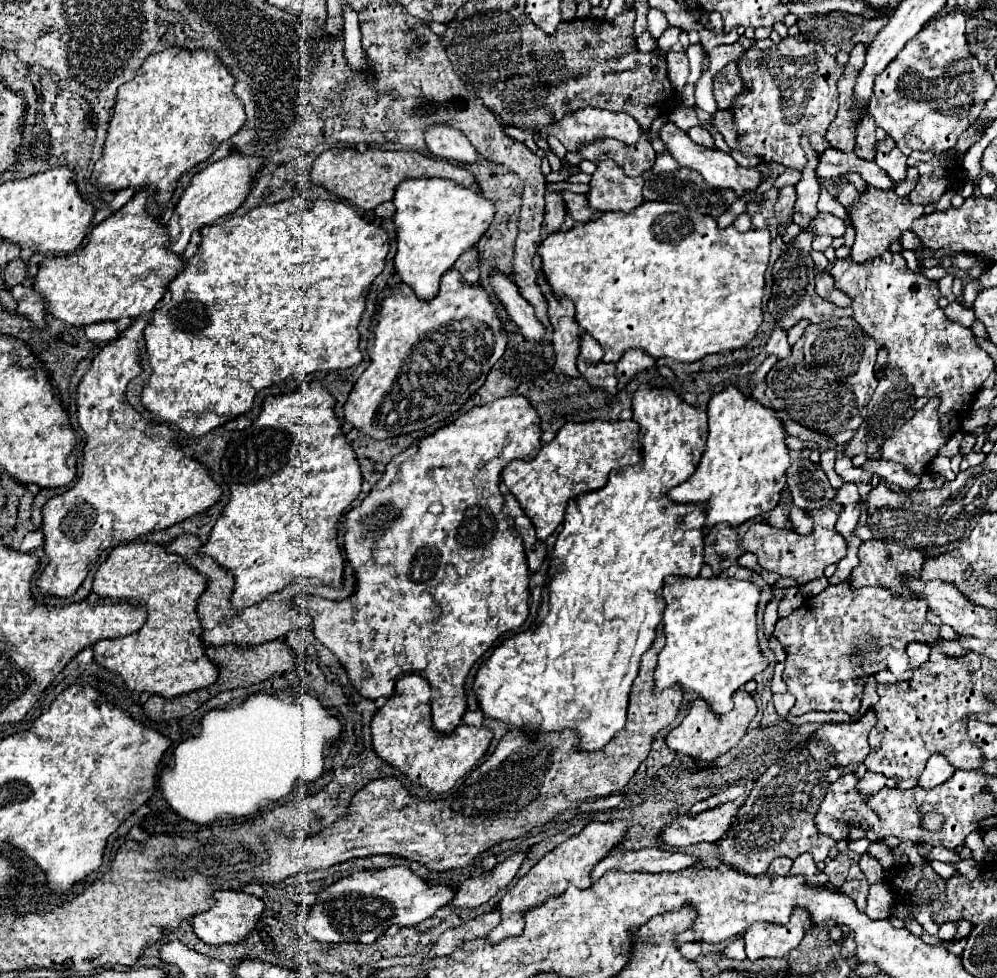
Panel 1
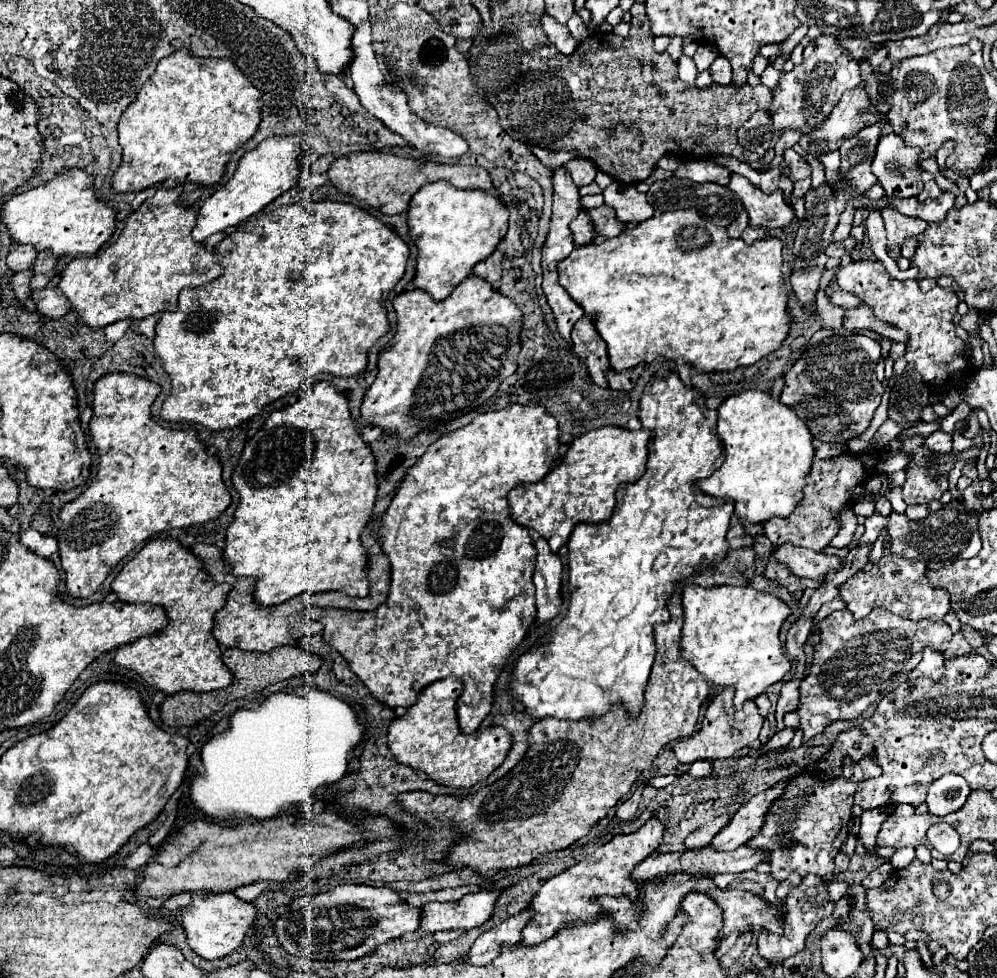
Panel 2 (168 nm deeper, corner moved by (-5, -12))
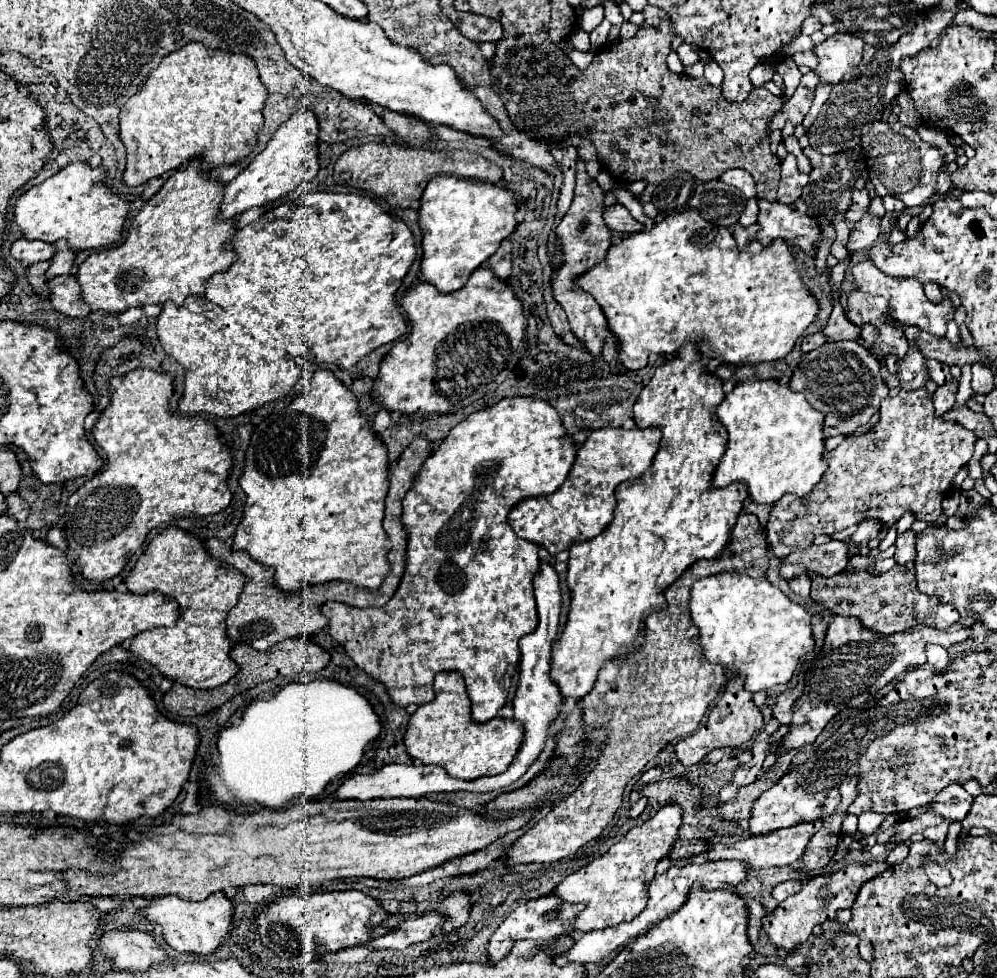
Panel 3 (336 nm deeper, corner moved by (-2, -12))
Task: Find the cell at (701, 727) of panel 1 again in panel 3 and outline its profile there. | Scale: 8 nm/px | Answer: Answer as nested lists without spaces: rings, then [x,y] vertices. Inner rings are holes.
[[[734,676],[728,680],[722,698],[718,700],[718,704],[708,714],[706,724],[700,726],[698,732],[686,736],[684,740],[680,740],[676,744],[676,756],[684,766],[698,764],[704,760],[706,754],[710,754],[716,748],[738,748],[738,746],[750,742],[754,732],[758,732],[762,726],[764,726],[762,714],[760,714],[758,706],[752,702],[752,694],[744,690],[742,676]]]

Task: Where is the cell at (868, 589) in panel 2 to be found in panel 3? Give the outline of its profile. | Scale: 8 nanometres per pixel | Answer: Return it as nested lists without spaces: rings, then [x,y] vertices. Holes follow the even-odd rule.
[[[914,564],[894,566],[884,574],[868,574],[868,572],[838,572],[832,578],[824,578],[820,574],[808,572],[812,580],[810,598],[832,614],[840,616],[856,616],[864,628],[874,628],[878,634],[894,634],[904,632],[916,626],[930,628],[948,628],[960,620],[958,610],[952,604],[940,604],[936,596],[926,596],[916,588]]]

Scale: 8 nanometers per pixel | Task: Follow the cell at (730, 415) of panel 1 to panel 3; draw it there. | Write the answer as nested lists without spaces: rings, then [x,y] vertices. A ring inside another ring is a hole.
[[[746,380],[734,386],[732,392],[726,394],[722,404],[716,410],[720,422],[728,430],[728,446],[726,452],[716,468],[714,474],[714,486],[728,486],[732,482],[746,482],[748,492],[754,502],[758,504],[774,504],[780,500],[784,494],[794,494],[794,496],[808,496],[812,488],[818,484],[822,474],[826,472],[826,462],[824,462],[824,416],[818,412],[804,394],[792,392],[786,384],[778,384],[776,380]]]

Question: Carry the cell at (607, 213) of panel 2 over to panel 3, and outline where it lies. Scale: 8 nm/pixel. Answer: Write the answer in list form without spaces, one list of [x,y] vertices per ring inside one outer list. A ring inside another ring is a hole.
[[[616,204],[616,206],[606,208],[604,220],[606,220],[608,228],[610,230],[616,230],[616,232],[632,234],[632,232],[642,232],[644,230],[644,224],[640,224],[638,220],[634,220],[632,214],[628,212],[628,208],[624,208],[622,204]]]

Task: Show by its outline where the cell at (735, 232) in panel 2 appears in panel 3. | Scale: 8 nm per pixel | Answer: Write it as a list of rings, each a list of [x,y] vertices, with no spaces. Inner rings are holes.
[[[750,198],[738,222],[740,222],[742,226],[752,226],[752,224],[756,222],[756,218],[758,218],[758,198]]]

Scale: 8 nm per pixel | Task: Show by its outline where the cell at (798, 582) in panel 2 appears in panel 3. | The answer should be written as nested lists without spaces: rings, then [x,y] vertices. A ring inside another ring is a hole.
[[[828,542],[824,546],[810,546],[806,550],[792,552],[788,558],[784,558],[780,572],[786,580],[804,574],[808,570],[822,576],[834,576],[836,572],[846,570],[848,560],[850,560],[850,544]]]

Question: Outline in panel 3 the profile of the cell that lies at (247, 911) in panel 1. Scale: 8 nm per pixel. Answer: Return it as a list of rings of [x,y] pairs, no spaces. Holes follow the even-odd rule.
[[[216,892],[198,902],[182,900],[178,896],[160,896],[150,900],[150,904],[142,910],[144,918],[162,926],[162,936],[170,948],[174,948],[176,952],[192,954],[212,954],[222,944],[232,926],[232,912],[234,906],[222,892]]]

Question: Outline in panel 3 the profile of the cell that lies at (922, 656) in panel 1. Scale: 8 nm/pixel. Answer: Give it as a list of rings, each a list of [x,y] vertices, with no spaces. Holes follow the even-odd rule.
[[[928,644],[928,646],[926,646],[926,656],[928,656],[928,664],[934,666],[936,670],[946,668],[948,662],[950,662],[948,650],[942,648],[942,646],[936,646],[936,644]]]

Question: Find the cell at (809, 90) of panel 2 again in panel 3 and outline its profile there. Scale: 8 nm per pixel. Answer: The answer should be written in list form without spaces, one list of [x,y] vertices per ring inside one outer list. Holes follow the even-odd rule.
[[[836,32],[826,42],[818,44],[814,48],[814,54],[820,60],[816,68],[820,80],[838,84],[848,70],[860,64],[864,46],[866,42],[860,36],[854,36],[850,32]]]

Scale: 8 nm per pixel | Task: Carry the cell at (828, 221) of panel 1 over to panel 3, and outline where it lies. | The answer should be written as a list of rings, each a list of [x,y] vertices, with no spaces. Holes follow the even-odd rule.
[[[866,188],[854,190],[852,204],[850,204],[848,212],[846,212],[846,224],[850,228],[854,228],[854,224],[864,216],[864,212],[868,210],[868,206],[870,206],[870,194],[868,194],[868,190]]]

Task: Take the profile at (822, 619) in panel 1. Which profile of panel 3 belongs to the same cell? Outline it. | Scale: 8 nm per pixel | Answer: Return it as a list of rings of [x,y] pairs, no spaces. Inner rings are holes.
[[[834,616],[820,656],[814,658],[810,668],[806,670],[804,694],[792,706],[790,732],[778,744],[782,748],[778,756],[788,750],[796,750],[806,744],[812,744],[838,712],[842,712],[844,708],[862,706],[888,682],[902,678],[906,672],[922,666],[926,662],[926,644],[934,642],[948,648],[956,642],[966,640],[970,634],[972,628],[954,624],[946,630],[914,628],[914,630],[882,636],[862,628],[860,620]]]

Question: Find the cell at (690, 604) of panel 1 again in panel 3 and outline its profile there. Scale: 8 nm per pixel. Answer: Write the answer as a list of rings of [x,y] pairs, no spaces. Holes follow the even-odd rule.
[[[720,572],[702,578],[692,588],[690,612],[694,624],[700,630],[700,646],[704,648],[704,656],[710,662],[726,666],[734,674],[746,676],[746,690],[750,692],[760,692],[776,684],[788,684],[800,658],[814,650],[814,634],[810,622],[812,614],[804,606],[792,602],[778,586],[772,586],[768,578],[756,580],[738,572]]]

